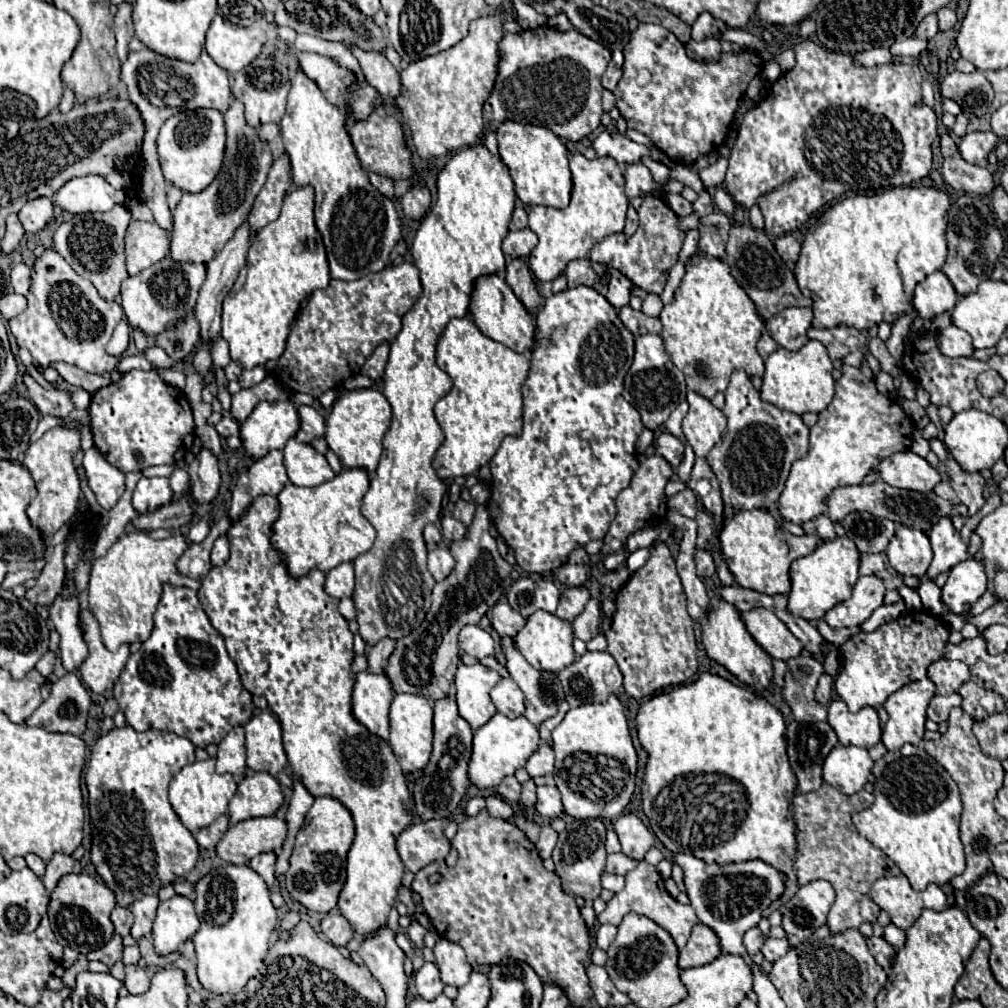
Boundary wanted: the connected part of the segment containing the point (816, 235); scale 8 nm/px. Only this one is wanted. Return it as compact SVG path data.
M929 186L893 187L873 196L853 194L832 204L829 210L808 228L795 268L795 280L799 284L799 290L803 292L803 296L813 298L813 326L835 328L839 324L847 324L857 330L871 330L881 322L893 322L903 314L911 312L911 296L915 286L925 280L925 276L941 270L945 264L947 216L947 192Z

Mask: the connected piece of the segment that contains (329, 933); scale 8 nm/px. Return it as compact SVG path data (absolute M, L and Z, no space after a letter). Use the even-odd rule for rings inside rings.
M331 910L323 922L321 922L321 932L335 944L335 946L345 946L351 938L355 938L355 928L341 916L339 910Z

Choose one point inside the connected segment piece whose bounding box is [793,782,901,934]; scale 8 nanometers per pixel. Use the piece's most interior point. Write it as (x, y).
(828, 847)

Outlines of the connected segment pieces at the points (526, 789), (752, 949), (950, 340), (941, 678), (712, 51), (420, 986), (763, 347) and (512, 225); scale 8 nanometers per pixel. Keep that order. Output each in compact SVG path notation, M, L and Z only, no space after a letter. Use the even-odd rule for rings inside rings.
M529 778L525 784L523 784L523 792L521 792L521 804L523 806L533 806L535 804L535 782Z
M749 928L745 932L745 936L743 936L743 944L745 944L745 948L747 948L747 952L751 956L755 956L761 950L763 942L765 942L765 938L763 938L763 934L761 934L759 928Z
M949 326L939 332L939 350L945 356L973 356L975 352L971 336L957 326Z
M941 658L929 666L929 678L935 682L937 694L953 694L971 678L971 674L963 662Z
M715 38L701 40L701 42L691 40L691 42L687 44L687 48L689 48L691 56L701 58L701 60L707 60L707 62L717 62L717 60L721 58L721 54L723 54L723 52L721 52L721 44L719 44L719 40L715 40Z
M425 962L417 972L415 972L415 986L421 998L425 1000L433 1000L435 996L439 996L445 988L439 972L437 972L437 964L433 962Z
M763 332L763 336L761 336L759 342L757 342L757 350L759 350L761 358L767 358L767 356L773 354L777 348L779 348L779 344L777 344L767 332Z
M516 207L509 223L509 230L521 230L525 226L528 226L528 214L524 208Z

